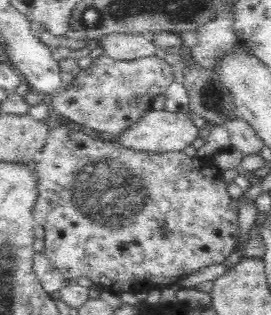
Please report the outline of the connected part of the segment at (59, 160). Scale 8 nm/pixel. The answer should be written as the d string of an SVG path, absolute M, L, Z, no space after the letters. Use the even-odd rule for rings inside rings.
M56 127L50 129L40 161L32 167L32 177L35 179L37 199L30 214L35 225L44 229L43 252L50 258L54 267L60 270L62 277L70 282L76 282L78 278L88 278L101 290L109 289L115 294L126 291L134 294L148 292L152 287L164 287L178 282L182 274L188 275L200 268L223 262L238 244L238 201L229 196L228 184L223 181L223 172L212 166L211 160L199 158L197 155L191 158L183 151L163 154L134 152L121 148L116 142L102 141L82 131Z

